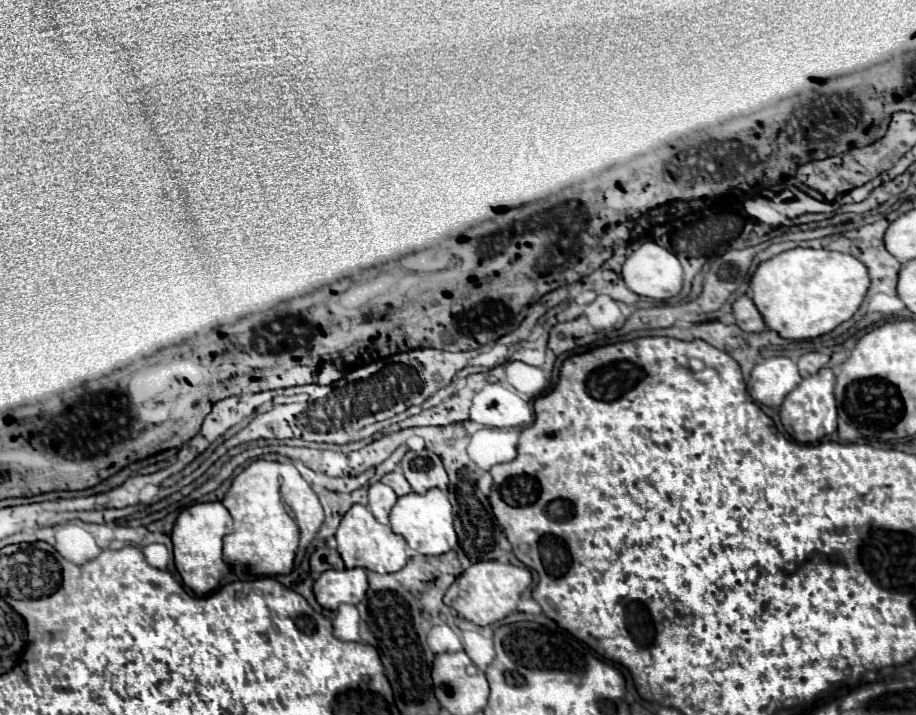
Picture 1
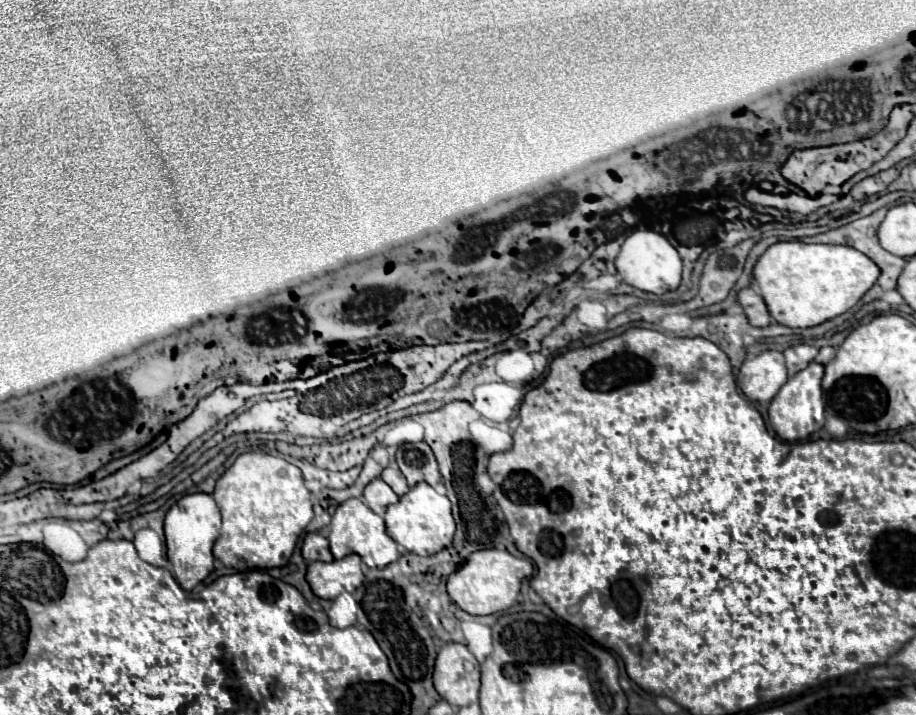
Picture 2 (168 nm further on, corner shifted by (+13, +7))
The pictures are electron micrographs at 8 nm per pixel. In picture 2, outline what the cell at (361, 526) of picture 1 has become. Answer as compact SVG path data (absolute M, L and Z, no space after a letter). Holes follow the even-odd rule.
M350 498L336 508L330 522L328 540L330 540L330 552L334 554L334 558L344 558L346 554L352 552L352 554L358 554L362 562L368 564L370 568L384 568L400 558L396 542L386 536L384 518L374 514L360 498Z

